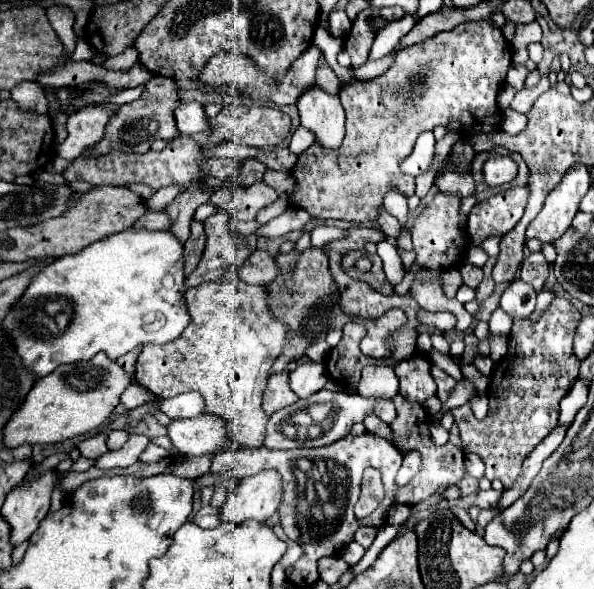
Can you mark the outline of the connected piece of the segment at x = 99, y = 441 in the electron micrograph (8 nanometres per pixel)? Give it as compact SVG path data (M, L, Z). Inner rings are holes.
M98 434L98 436L94 436L94 438L88 438L88 440L84 440L84 442L78 444L78 450L82 452L84 458L96 460L96 458L100 458L104 452L108 452L106 436L104 436L104 434Z

